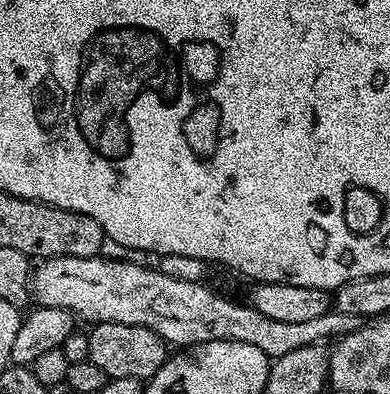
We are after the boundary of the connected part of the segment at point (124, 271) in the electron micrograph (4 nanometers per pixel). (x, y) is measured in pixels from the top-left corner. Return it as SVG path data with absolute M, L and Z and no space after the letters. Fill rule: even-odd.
M58 255L42 260L34 268L30 294L41 307L65 309L76 320L97 323L120 323L141 325L162 337L163 342L176 348L196 347L209 341L242 341L254 345L274 361L293 353L296 349L326 344L326 339L338 341L345 335L352 335L365 325L360 315L341 313L334 309L324 310L321 317L313 321L276 321L257 313L250 302L234 303L218 295L203 283L190 283L190 278L175 273L160 271L154 266L142 267L122 263L116 259L93 257L69 257Z

